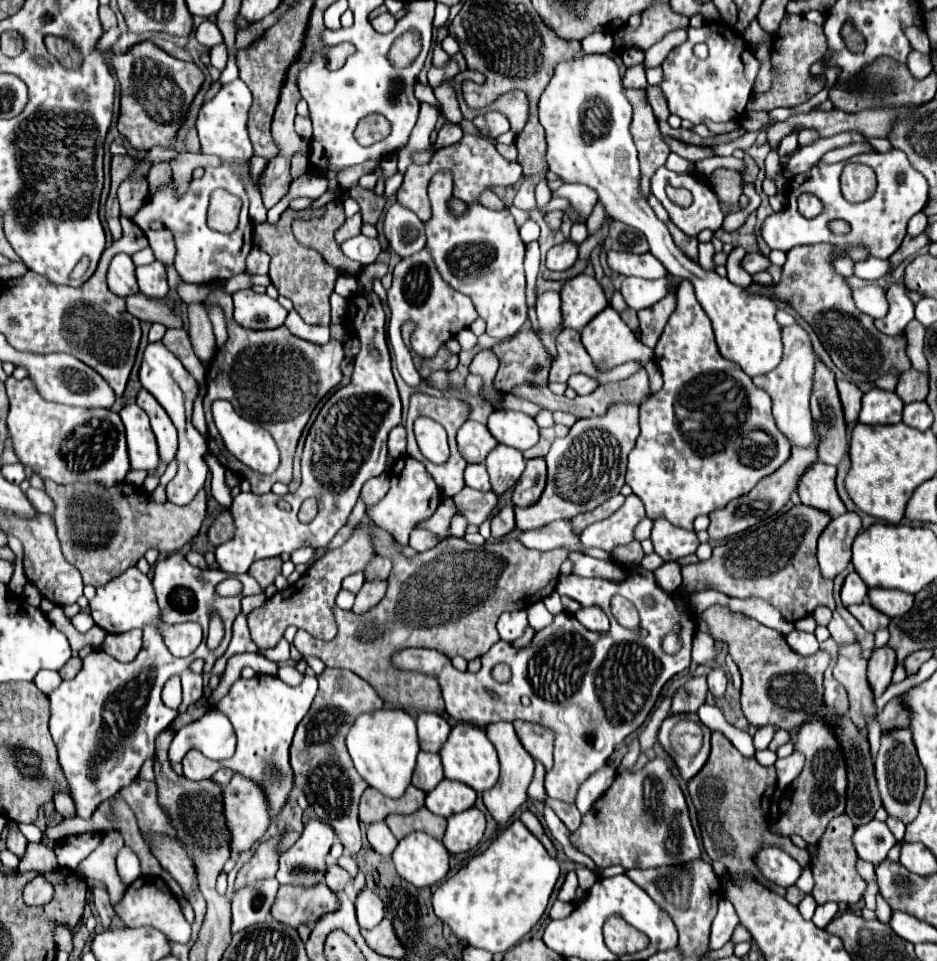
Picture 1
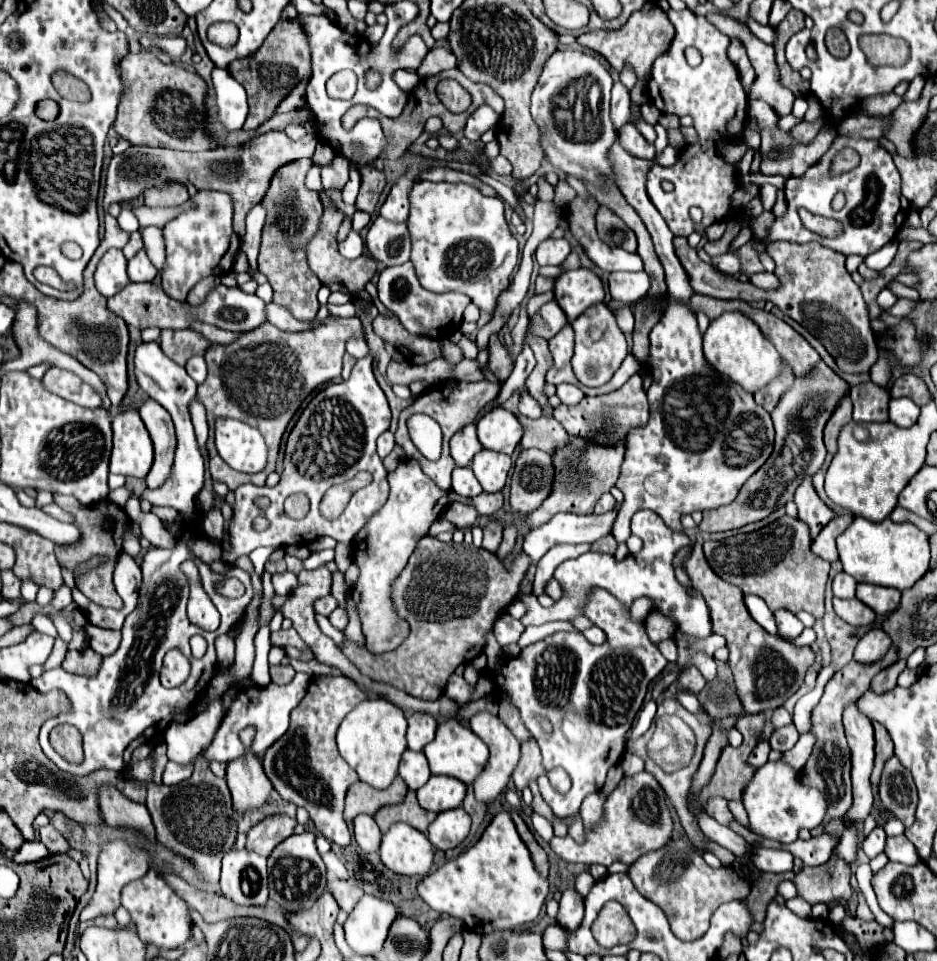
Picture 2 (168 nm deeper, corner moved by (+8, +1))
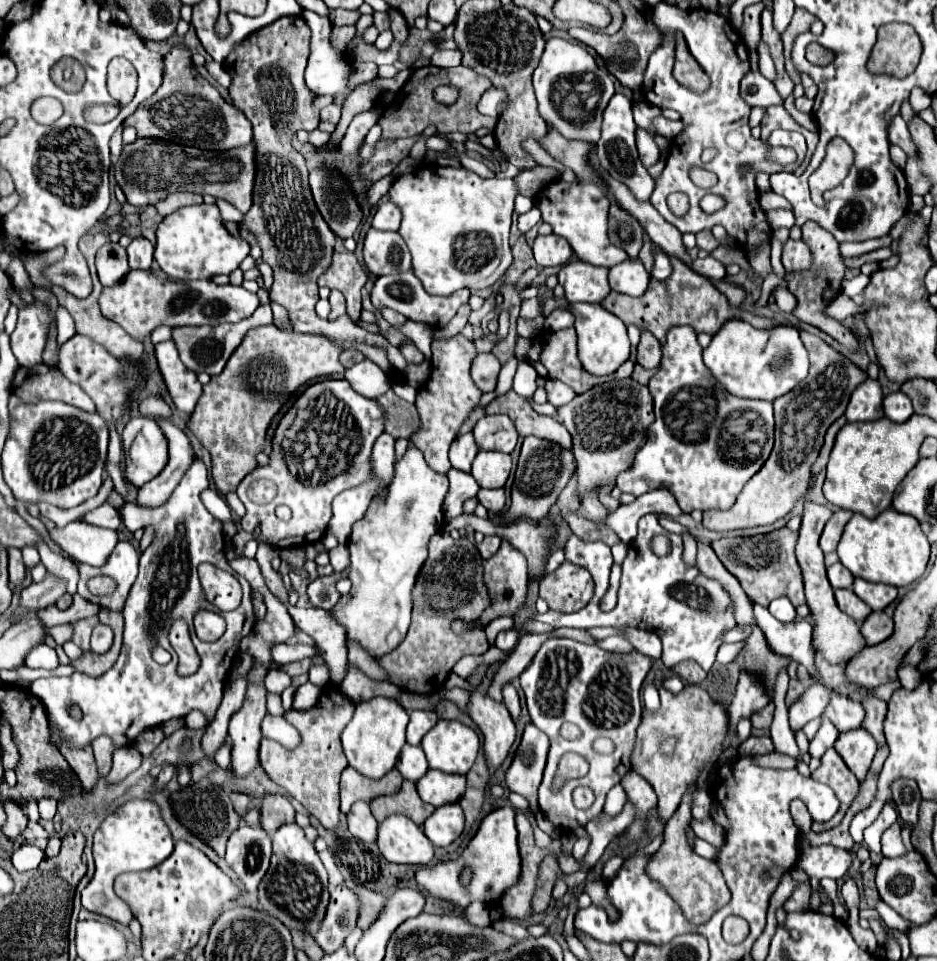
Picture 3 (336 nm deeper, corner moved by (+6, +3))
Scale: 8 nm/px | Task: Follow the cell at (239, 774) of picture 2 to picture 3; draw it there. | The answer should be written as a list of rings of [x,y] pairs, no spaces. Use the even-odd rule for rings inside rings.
[[[248,685],[246,701],[238,713],[230,719],[232,739],[232,773],[236,777],[248,777],[258,765],[260,751],[260,723],[266,715],[266,687]]]

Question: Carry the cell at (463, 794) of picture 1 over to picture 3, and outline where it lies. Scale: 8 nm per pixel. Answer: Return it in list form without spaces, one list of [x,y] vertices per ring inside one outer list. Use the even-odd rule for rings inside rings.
[[[428,771],[418,783],[418,793],[424,803],[442,807],[448,803],[458,803],[466,791],[464,775],[448,775],[442,771]]]

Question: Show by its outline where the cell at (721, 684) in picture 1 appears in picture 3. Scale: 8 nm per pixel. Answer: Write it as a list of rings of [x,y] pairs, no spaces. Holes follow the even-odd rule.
[[[646,515],[638,523],[638,535],[632,541],[632,547],[622,563],[622,581],[618,589],[618,605],[612,611],[602,611],[600,601],[608,591],[608,573],[610,573],[610,559],[608,551],[602,547],[602,541],[586,543],[572,535],[564,545],[566,561],[584,567],[590,571],[594,579],[594,597],[590,603],[576,611],[576,613],[560,613],[548,609],[546,613],[532,613],[534,621],[548,623],[552,627],[576,627],[576,629],[590,629],[590,627],[640,627],[646,631],[656,633],[662,639],[662,663],[666,667],[674,667],[680,661],[696,661],[704,671],[710,671],[716,661],[716,651],[722,643],[722,633],[734,627],[734,615],[730,609],[728,595],[714,583],[712,591],[700,591],[694,585],[698,577],[696,567],[686,567],[682,561],[682,537],[676,533],[666,531],[658,523],[658,515]],[[664,535],[670,541],[670,553],[660,557],[652,551],[652,539]],[[716,589],[716,591],[714,591]]]

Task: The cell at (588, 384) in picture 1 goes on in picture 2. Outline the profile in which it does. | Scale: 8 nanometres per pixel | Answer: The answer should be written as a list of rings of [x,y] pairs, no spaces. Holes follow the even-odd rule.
[[[558,385],[556,387],[556,395],[558,399],[564,403],[564,405],[576,405],[582,401],[584,393],[578,389],[578,387],[572,387],[572,385]]]

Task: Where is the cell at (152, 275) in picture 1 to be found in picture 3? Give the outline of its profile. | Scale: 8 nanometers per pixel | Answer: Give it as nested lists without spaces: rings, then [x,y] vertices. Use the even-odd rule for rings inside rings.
[[[136,237],[130,245],[128,245],[128,261],[130,261],[130,269],[150,269],[154,257],[154,245],[144,239],[144,237]]]

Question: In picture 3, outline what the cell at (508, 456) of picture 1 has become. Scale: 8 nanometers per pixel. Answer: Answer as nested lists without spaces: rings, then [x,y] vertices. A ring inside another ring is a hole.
[[[480,451],[472,463],[472,477],[484,489],[498,489],[504,487],[510,475],[510,455],[498,451]]]

